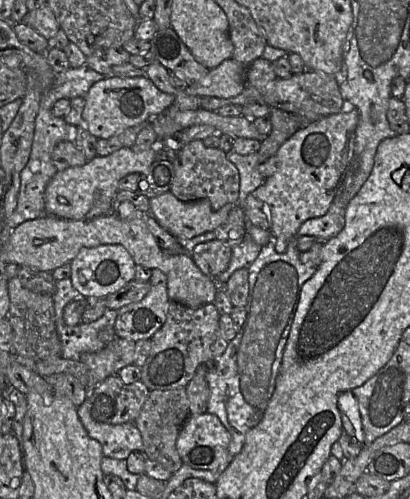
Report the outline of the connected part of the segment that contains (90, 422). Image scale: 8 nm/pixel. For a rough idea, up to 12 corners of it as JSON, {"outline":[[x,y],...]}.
{"outline":[[89,399],[77,414],[103,455],[126,460],[144,451],[133,422],[95,421]]}

